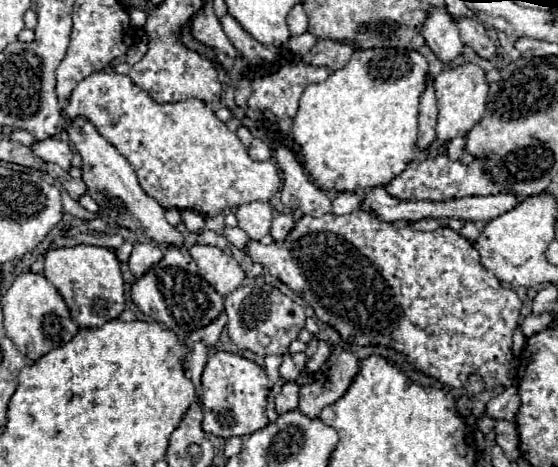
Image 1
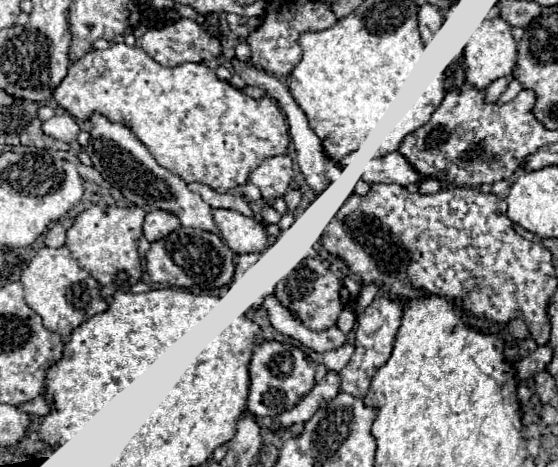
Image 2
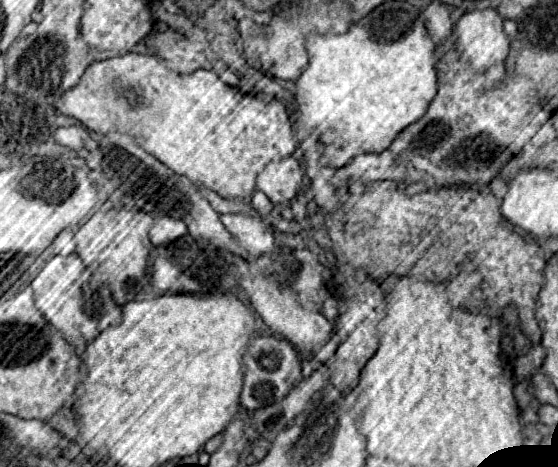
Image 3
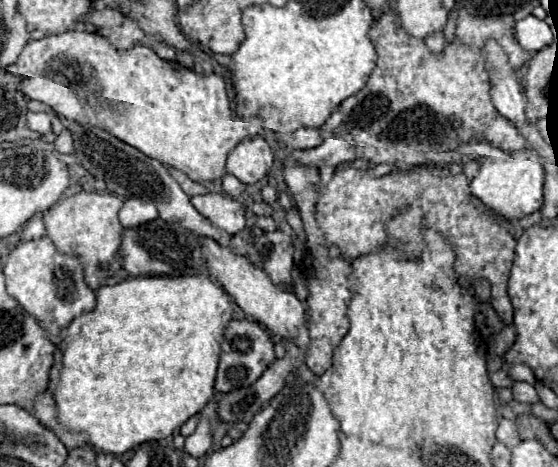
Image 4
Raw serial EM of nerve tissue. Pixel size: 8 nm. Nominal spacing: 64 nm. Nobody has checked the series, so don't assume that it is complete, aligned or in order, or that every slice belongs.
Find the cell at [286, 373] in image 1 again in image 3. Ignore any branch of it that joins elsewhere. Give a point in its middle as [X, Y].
[326, 354]

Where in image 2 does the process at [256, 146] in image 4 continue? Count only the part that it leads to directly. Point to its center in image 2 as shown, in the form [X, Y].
[273, 177]

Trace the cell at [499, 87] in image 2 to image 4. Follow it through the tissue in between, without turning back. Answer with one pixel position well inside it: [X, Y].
[437, 43]

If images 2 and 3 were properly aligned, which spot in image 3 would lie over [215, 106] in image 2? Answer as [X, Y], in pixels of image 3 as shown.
[224, 114]

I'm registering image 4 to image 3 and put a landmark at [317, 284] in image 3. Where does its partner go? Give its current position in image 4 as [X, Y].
[289, 265]

